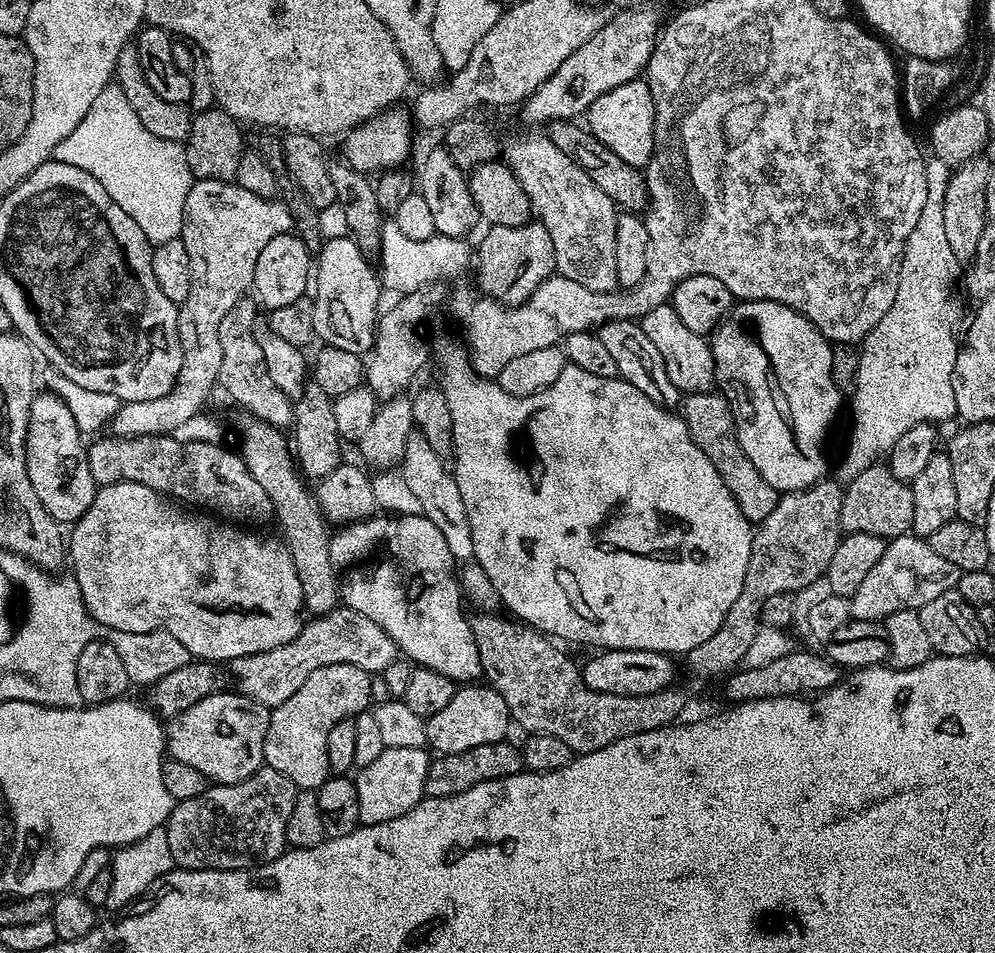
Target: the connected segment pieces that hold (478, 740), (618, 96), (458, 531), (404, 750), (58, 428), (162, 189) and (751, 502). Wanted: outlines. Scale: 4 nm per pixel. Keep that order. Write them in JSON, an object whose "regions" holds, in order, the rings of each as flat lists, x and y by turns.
{"regions":[[[480,686,457,687,449,704,444,709,438,710,438,714,427,717,428,744,433,749,436,747,437,753,474,750,474,746,486,746,486,742,498,742,509,735,507,732,510,717,502,694,498,694,498,690,494,690,491,686,476,687]],[[637,78,622,86,614,86,614,90,606,90,602,98,594,98,586,113,586,127,618,158,630,162,630,166,641,170,647,168,650,158,656,149,654,138,654,98,650,94,647,79]],[[419,434,408,437,406,450,402,461,402,475,406,478,406,486,410,486,422,502,422,514,434,526,438,526,442,538,446,538,446,546,450,546,452,559,457,562,468,562,474,557,474,538,470,534,470,518,466,514,466,502,462,502,462,490,458,490,458,482,455,475,446,465,445,457,439,456,426,442,426,438]],[[398,746,386,748,370,766,359,769,355,773,356,789,358,790,358,814,361,825,390,822,394,818,402,818,418,801,425,799,424,783,430,763,427,747,411,748]],[[37,391,30,406,30,422,26,434,26,470,30,474,30,486,38,494,38,502,61,526,71,526,80,520,96,497,98,487,94,474,90,474,88,450,82,433,70,414,70,406,62,402,55,391]],[[117,83,109,84,94,98,94,106,86,110,86,118,58,142,52,159,66,162,66,166,78,166,78,170,86,170,86,174,98,178,110,198,138,222,138,230,146,234,149,244,180,239,186,194,190,194,194,183,184,144,150,134]],[[719,391,711,392,689,392,682,400,682,415,686,426,690,430,690,438,710,458,714,470,718,470,718,478,726,482,726,490,734,494,734,502,738,502,738,510,746,514,751,524,761,524,766,518,770,518,774,506,778,506,781,493,776,491,762,474,758,474,758,466,746,458,746,450,738,442,736,423,732,417,732,407,727,398,720,395]]]}

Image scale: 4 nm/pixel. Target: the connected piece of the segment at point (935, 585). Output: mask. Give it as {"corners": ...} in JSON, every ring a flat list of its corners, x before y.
{"corners":[[915,534,893,536,885,543,882,558,878,558,870,574,862,578,862,586,858,586,850,597,852,619,882,622,903,608,919,610,926,606,926,602,934,602,938,594,953,591,960,576,961,571,954,566,954,562,946,562,942,554,934,554,927,539]]}

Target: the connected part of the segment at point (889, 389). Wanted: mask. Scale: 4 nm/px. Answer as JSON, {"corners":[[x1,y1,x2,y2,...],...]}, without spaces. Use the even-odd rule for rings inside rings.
{"corners":[[949,167,947,170,940,170,940,174,930,174,930,180,926,180,926,206,922,206,922,215,918,218,918,226,914,226,914,231,910,233,910,238,904,247,904,257,898,278,898,294,894,294,894,303,891,304,890,310,886,310,886,314,882,314,882,322,878,322,878,326,874,326,874,330,870,330,870,334,864,337,862,347,859,349,860,361,856,371,856,386,850,393,850,399,852,399,852,433,848,436,848,449,845,450,844,457,841,458,840,465,837,466,836,473,834,473,836,483,841,486,854,482,854,478,858,478,858,474,862,474,862,470,866,470,883,457,880,456,883,452,884,455,891,453,894,442,898,442,898,438,902,438,902,434,906,434,906,430,910,430,915,424,931,424,941,422,940,420,953,419,956,416,951,380,954,374,958,335,956,336,955,328,956,308,952,305,952,300,948,295,952,292,952,283,955,280,957,283,958,277,961,275,962,264,956,259,954,250,950,250,950,241,946,238,946,222,942,215,942,202,946,198,946,186,950,182,952,174,953,169]]}

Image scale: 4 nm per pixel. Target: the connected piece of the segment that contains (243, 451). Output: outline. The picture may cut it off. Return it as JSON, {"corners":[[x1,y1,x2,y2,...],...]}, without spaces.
{"corners":[[240,414,236,420,236,432,240,435,238,455,254,474,258,486,266,490,272,503,272,512,280,523,279,535,292,556,294,570,298,570,298,582,302,582,302,598,305,609,313,617,333,612,341,603,340,584,330,558,330,531,326,517,321,512,315,497,304,486,305,481,298,473,290,440,281,429,262,422,256,416]]}

